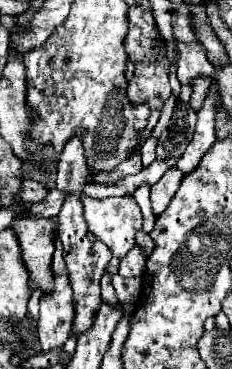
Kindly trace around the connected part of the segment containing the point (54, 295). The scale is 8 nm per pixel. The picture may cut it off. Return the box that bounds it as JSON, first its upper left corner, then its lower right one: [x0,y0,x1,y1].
[37,229,73,351]

